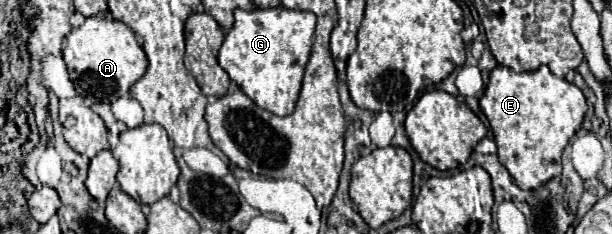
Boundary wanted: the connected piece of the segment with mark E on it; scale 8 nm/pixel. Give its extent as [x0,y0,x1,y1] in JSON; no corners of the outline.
[480,66,586,190]

